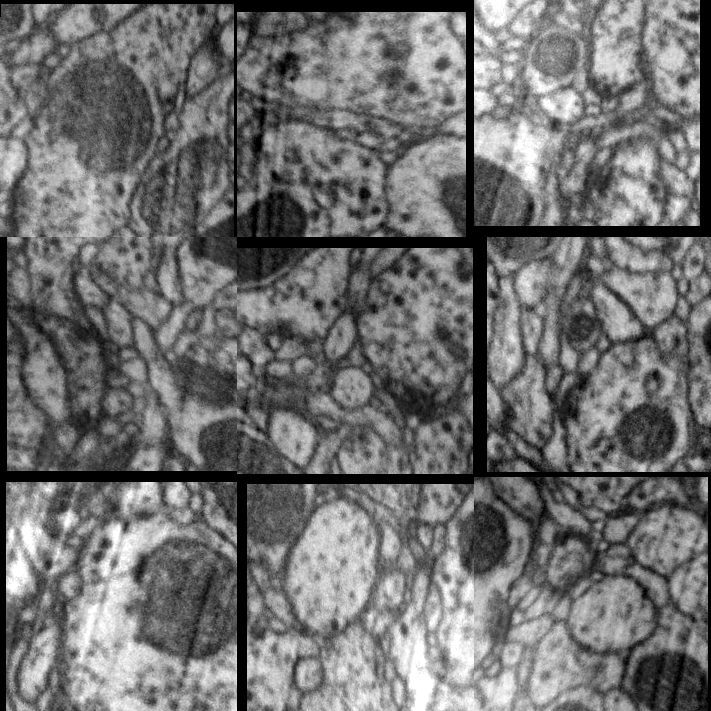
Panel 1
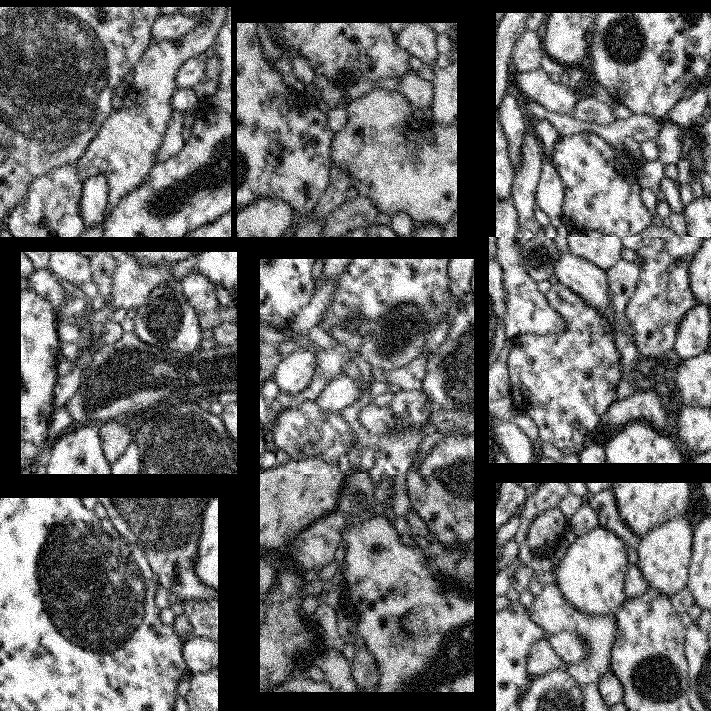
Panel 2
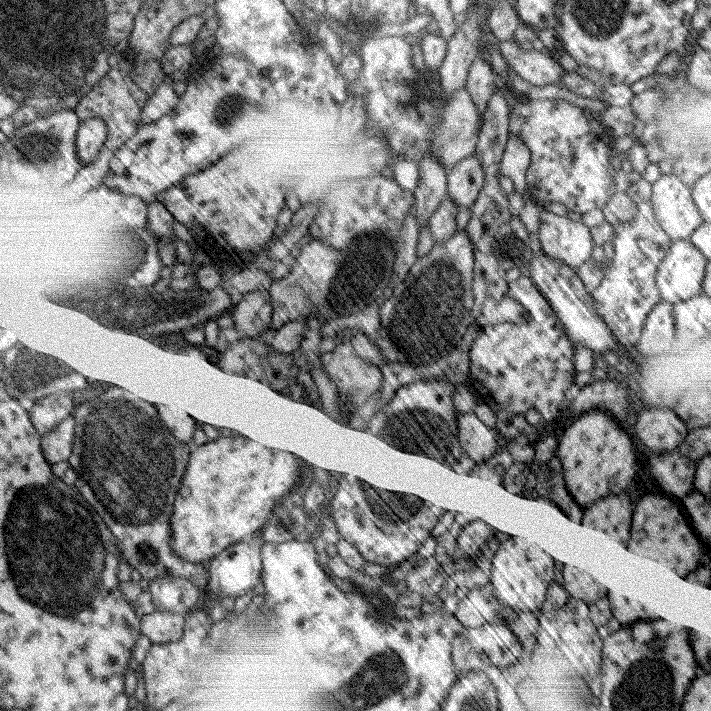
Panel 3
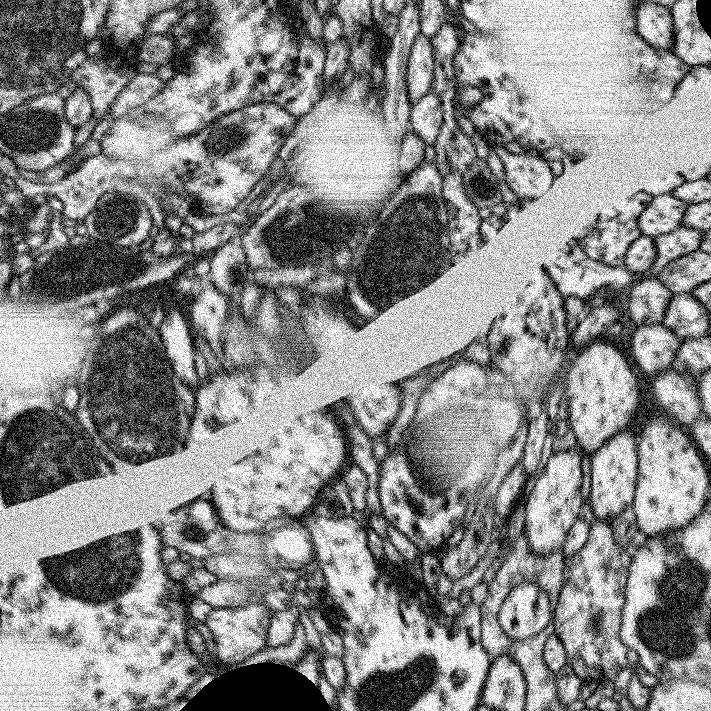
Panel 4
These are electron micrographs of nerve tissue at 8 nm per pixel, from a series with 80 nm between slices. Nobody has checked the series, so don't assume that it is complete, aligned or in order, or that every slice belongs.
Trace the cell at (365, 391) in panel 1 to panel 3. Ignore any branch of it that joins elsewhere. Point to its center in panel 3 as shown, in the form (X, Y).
(252, 315)

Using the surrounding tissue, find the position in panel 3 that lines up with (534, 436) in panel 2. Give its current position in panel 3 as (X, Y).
(492, 428)

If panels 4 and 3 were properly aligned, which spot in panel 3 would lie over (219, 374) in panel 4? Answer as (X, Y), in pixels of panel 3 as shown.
(214, 437)

